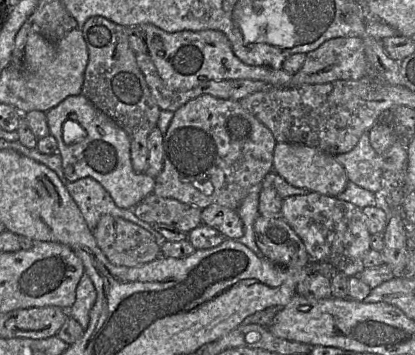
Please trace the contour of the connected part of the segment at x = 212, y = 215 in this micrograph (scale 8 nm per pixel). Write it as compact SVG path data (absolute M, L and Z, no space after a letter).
M210 205L202 209L201 222L218 230L227 239L238 240L244 235L243 222L236 210Z

